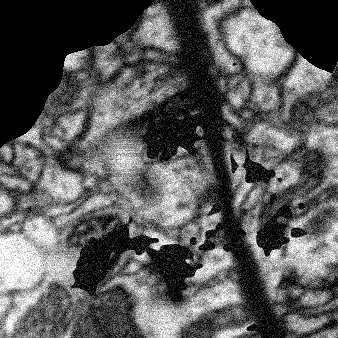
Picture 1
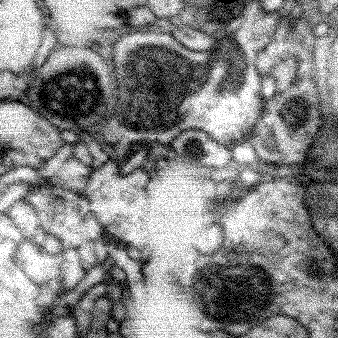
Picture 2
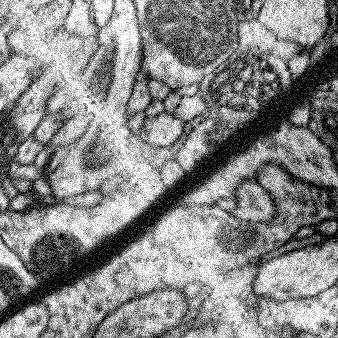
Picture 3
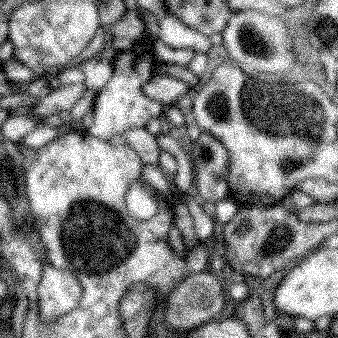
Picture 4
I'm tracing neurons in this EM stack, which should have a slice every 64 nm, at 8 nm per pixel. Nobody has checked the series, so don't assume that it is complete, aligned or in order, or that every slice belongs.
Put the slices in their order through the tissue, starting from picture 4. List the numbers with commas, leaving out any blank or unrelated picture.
4, 2, 3, 1

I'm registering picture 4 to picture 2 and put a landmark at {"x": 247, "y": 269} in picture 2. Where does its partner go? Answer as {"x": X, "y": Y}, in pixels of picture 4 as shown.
{"x": 122, "y": 245}

